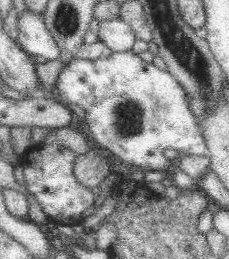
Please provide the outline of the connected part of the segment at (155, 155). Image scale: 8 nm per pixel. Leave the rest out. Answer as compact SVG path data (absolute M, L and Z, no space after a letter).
M132 50L113 51L109 57L94 60L74 58L59 77L57 93L59 99L66 103L77 104L85 110L86 123L92 136L91 144L105 154L119 158L121 163L125 163L125 167L159 171L167 175L177 166L176 160L165 158L163 152L167 149L182 151L189 155L211 157L202 126L198 124L197 116L192 111L192 105L189 104L188 93L181 86L180 80L167 69L157 68L152 61L145 62Z

